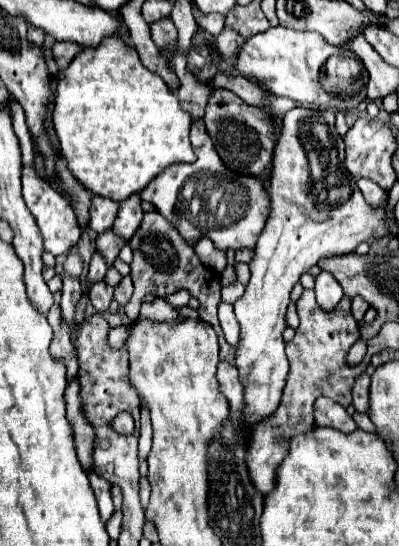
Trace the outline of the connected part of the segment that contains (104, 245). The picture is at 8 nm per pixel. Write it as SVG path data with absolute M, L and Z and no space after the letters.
M113 230L99 234L99 238L97 238L97 252L105 258L107 268L113 266L113 262L115 262L115 258L117 258L117 254L119 254L123 244L127 244L127 240L117 240L117 236L113 236Z

